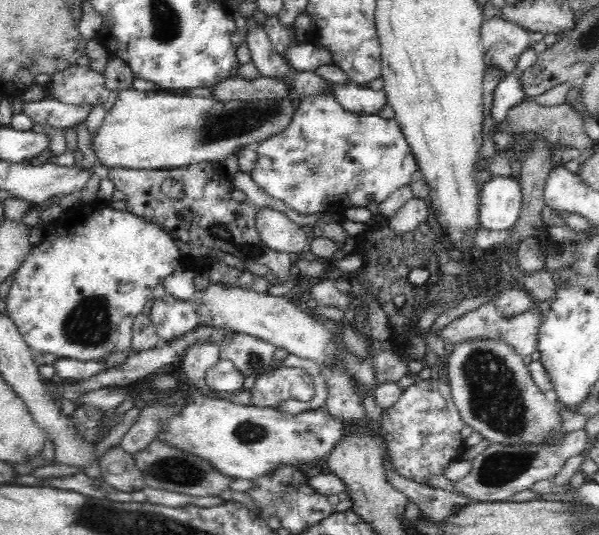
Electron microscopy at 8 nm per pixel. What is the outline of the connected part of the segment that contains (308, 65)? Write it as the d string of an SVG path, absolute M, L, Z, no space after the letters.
M305 42L294 45L281 58L288 62L288 66L299 72L314 72L321 65L331 65L334 62L333 56L325 47L315 47L312 43Z

